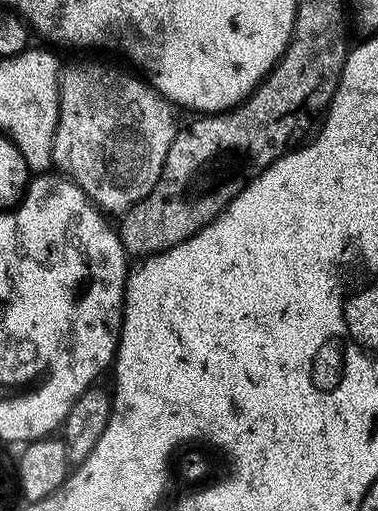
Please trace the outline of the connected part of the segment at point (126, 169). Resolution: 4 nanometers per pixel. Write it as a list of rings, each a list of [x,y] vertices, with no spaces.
[[[70,62],[61,67],[58,80],[60,112],[52,144],[54,166],[59,175],[76,183],[99,210],[110,216],[125,214],[141,198],[148,196],[148,192],[152,192],[176,133],[175,107],[145,77],[126,70],[110,62]]]

